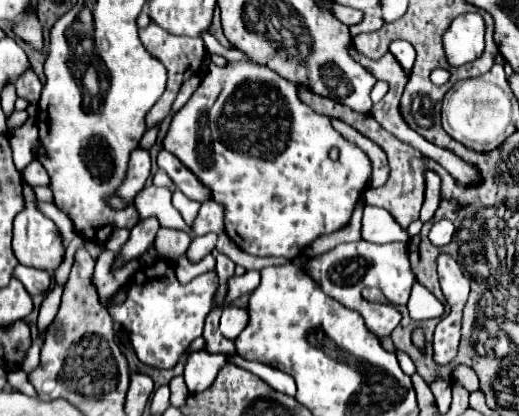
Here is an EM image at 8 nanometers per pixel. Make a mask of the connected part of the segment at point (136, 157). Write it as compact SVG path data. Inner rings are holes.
M135 148L135 150L131 152L127 180L125 180L123 186L119 188L119 194L109 200L109 204L111 204L113 208L123 208L123 206L127 206L127 204L135 198L135 194L145 186L145 180L149 178L149 172L151 172L151 156L149 156L149 150L145 150L145 148Z

